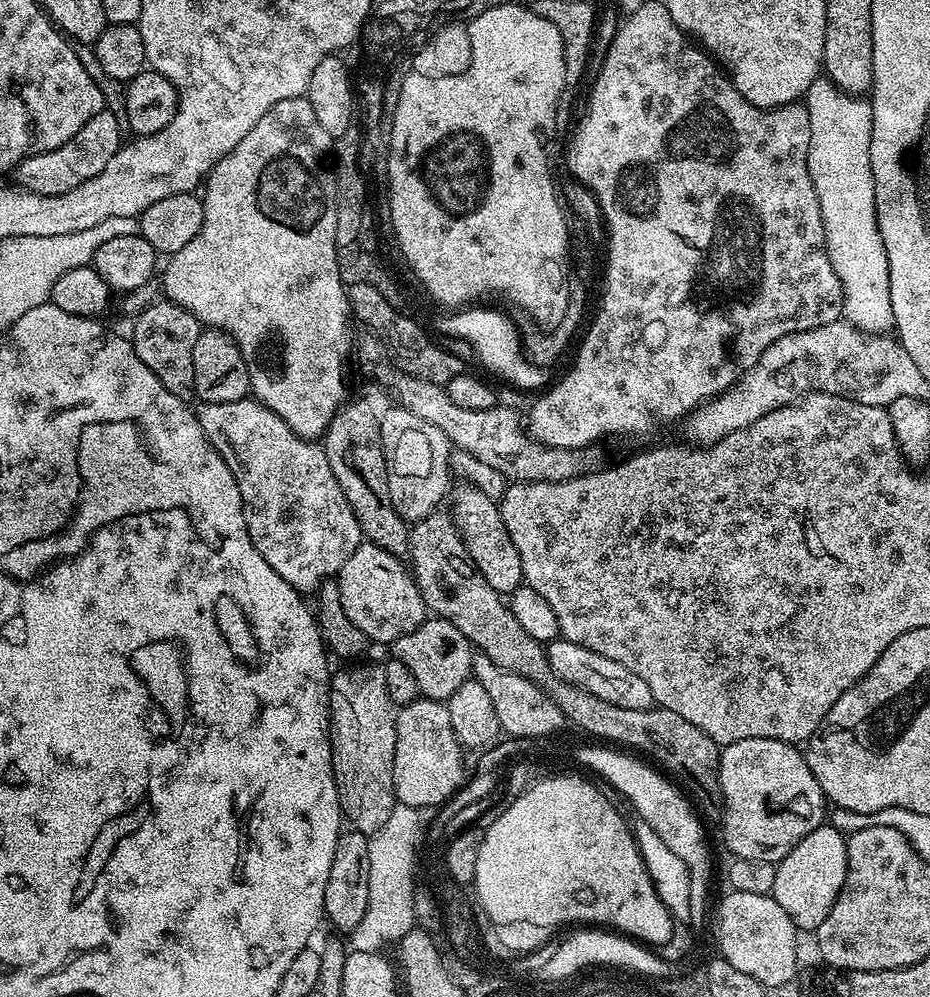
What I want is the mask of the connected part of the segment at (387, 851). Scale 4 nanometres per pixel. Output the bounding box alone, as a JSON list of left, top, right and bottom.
[348,803,420,953]

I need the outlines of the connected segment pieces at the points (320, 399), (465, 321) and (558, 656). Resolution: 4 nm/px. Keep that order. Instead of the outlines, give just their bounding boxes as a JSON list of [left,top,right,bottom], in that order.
[[162,95,354,438],[440,306,549,390],[547,638,653,710]]

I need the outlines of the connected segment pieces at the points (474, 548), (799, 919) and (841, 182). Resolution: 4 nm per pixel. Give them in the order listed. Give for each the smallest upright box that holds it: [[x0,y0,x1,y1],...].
[[450,484,524,594],[770,826,848,933],[806,74,891,333]]

